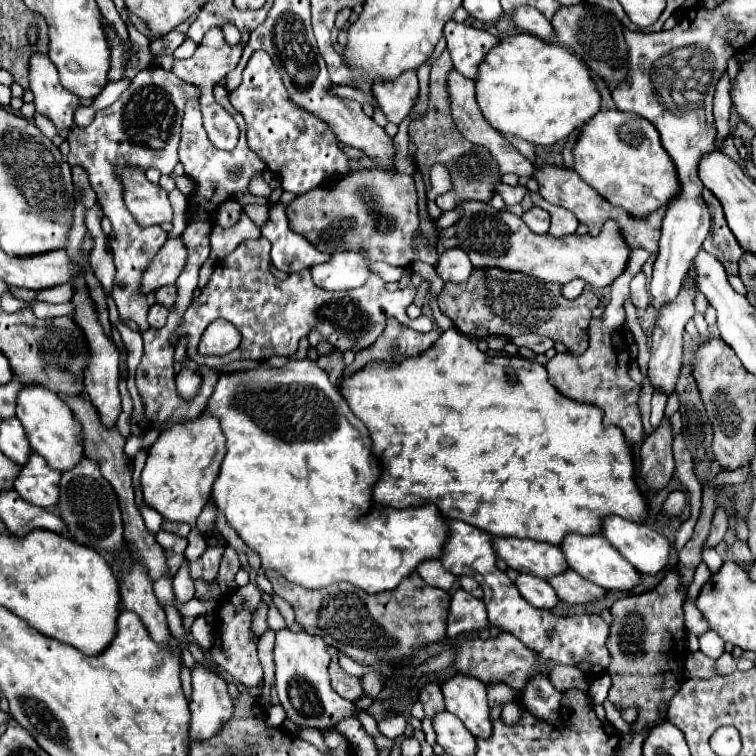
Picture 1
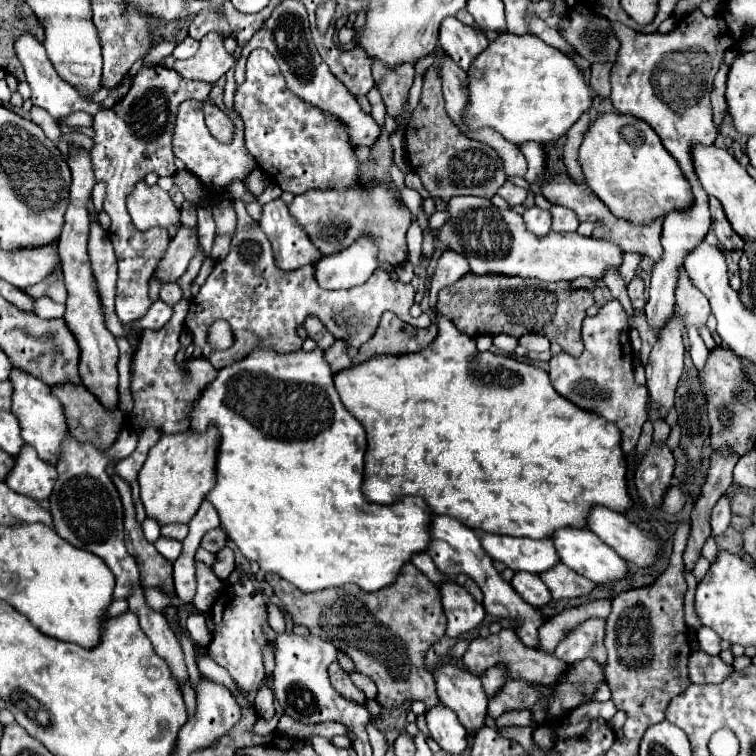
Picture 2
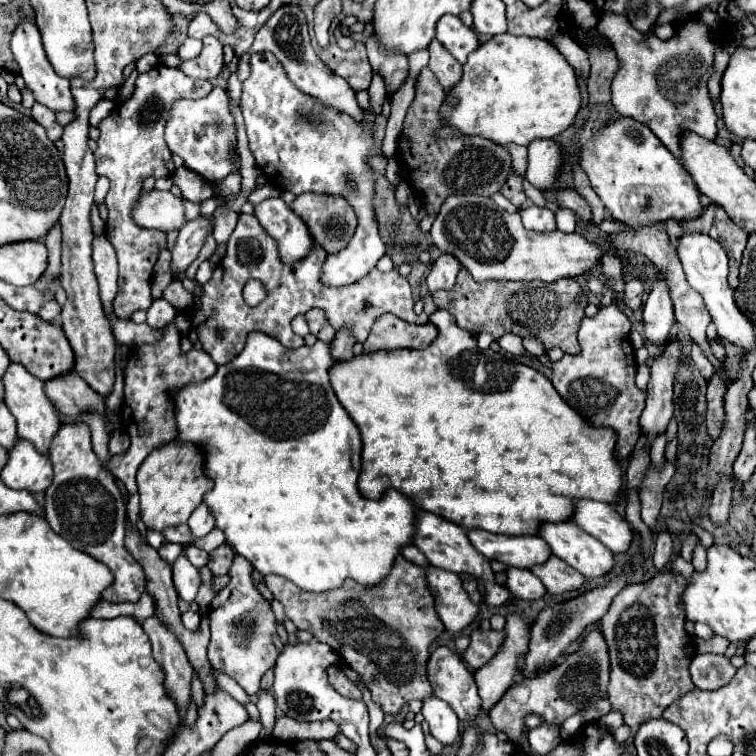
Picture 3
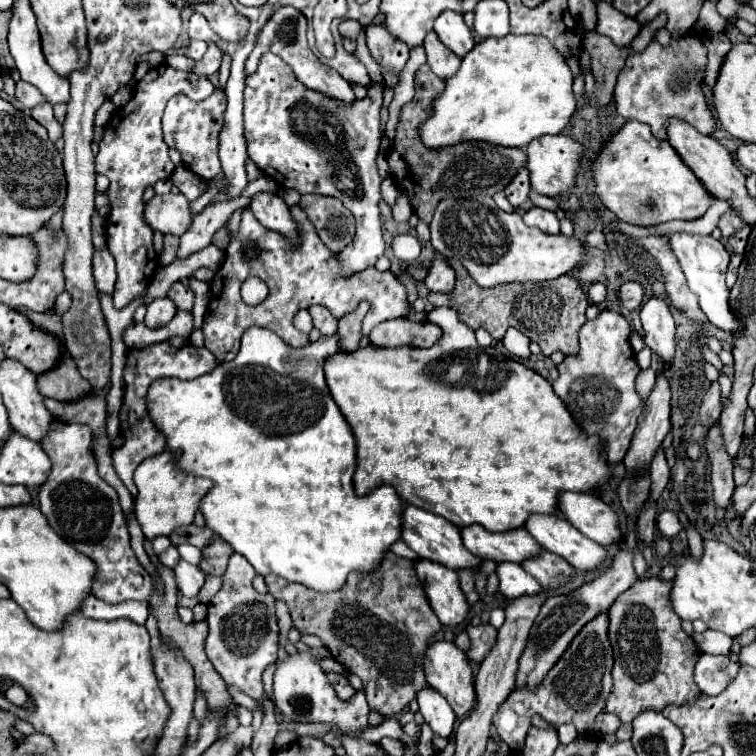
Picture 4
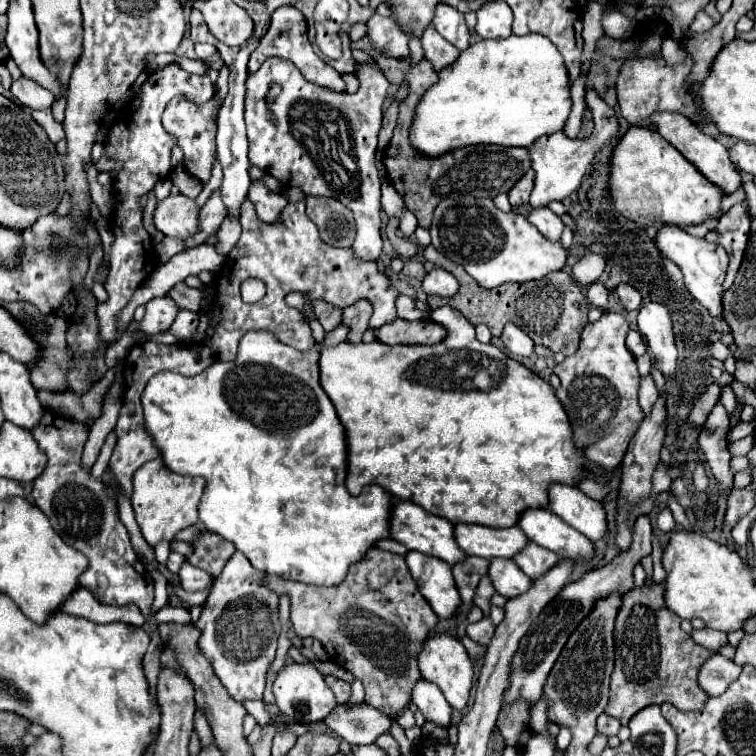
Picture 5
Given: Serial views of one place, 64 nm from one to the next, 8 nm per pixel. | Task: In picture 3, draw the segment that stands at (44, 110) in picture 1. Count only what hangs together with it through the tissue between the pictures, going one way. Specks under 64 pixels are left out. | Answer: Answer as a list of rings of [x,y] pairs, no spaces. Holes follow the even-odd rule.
[[[22,18],[16,26],[16,30],[12,32],[12,40],[10,40],[10,48],[14,54],[14,60],[20,66],[20,76],[24,78],[26,86],[34,92],[36,102],[48,106],[50,110],[72,110],[74,108],[74,100],[70,94],[70,80],[62,78],[54,72],[54,68],[50,66],[44,48],[42,48],[42,40],[40,40],[40,32],[34,24],[32,18]],[[102,99],[90,112],[90,125],[97,127],[102,119],[107,117],[116,108],[113,100]]]

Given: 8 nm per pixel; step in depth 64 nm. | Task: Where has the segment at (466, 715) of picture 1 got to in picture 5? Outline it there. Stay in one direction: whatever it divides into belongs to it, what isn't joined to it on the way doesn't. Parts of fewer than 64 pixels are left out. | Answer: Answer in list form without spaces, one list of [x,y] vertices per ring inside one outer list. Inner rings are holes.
[[[436,634],[436,636],[426,638],[424,646],[422,646],[422,652],[418,654],[418,668],[420,668],[422,678],[438,684],[438,688],[442,690],[442,694],[446,696],[446,700],[452,708],[464,710],[464,706],[468,702],[474,670],[472,670],[472,662],[470,662],[470,656],[468,656],[466,648],[462,646],[462,642],[456,636]]]

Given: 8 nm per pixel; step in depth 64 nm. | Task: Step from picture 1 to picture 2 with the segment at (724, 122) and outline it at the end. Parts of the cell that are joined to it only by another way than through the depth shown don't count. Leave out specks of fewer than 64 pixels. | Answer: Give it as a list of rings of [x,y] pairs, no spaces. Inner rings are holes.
[[[722,62],[720,70],[714,78],[714,86],[712,86],[712,106],[714,106],[714,116],[716,116],[716,124],[720,124],[722,114],[726,112],[726,100],[724,100],[724,92],[726,92],[726,74],[728,74],[728,64]]]

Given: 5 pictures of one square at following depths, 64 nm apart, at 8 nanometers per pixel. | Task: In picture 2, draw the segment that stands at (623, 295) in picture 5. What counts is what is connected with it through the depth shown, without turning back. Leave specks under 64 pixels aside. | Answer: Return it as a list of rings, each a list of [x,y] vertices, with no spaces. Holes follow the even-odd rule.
[[[634,278],[630,284],[628,284],[628,296],[632,300],[632,308],[634,310],[642,310],[646,300],[644,300],[644,282],[642,278]]]

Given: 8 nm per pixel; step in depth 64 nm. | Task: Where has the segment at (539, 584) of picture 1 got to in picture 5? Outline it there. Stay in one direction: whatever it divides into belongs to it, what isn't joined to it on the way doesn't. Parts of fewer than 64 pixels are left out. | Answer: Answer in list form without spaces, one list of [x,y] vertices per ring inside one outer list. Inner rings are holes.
[[[492,558],[488,566],[488,578],[494,584],[494,590],[506,598],[514,598],[530,588],[532,578],[524,576],[520,568],[510,558]]]

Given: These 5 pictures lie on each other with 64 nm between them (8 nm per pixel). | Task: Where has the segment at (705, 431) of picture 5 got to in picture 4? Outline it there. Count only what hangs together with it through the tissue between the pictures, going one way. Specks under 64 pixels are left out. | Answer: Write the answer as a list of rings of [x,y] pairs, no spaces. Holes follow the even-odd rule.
[[[714,422],[708,428],[708,434],[704,438],[704,446],[710,458],[710,482],[714,488],[714,502],[718,508],[726,508],[730,504],[732,492],[734,492],[734,480],[732,480],[732,470],[734,470],[734,458],[724,450],[722,442],[722,426],[720,422]]]

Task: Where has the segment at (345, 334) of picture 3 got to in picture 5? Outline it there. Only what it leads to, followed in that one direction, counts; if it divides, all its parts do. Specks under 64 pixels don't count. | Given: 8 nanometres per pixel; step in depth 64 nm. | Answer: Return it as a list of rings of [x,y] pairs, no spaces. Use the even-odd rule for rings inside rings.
[[[366,298],[356,300],[352,306],[344,308],[344,320],[342,322],[352,324],[352,332],[348,336],[350,342],[360,342],[362,340],[362,334],[368,328],[370,316],[372,316],[372,304]]]

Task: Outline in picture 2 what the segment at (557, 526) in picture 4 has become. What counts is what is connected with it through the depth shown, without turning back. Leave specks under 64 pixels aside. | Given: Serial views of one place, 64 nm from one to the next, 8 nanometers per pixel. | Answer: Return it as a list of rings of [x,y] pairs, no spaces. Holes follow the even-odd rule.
[[[558,528],[552,534],[552,542],[554,542],[554,548],[556,548],[560,560],[566,566],[570,566],[572,570],[580,572],[584,578],[588,578],[596,584],[622,580],[626,576],[626,570],[628,570],[626,562],[616,552],[612,552],[594,532],[590,532],[586,528]]]

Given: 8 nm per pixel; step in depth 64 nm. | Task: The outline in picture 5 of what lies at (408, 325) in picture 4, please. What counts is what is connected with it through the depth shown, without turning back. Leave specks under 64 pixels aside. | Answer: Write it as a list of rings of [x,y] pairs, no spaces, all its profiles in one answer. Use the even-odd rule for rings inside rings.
[[[396,318],[390,324],[384,324],[376,330],[376,340],[384,344],[438,344],[446,336],[444,326],[432,320],[416,320],[408,322]]]

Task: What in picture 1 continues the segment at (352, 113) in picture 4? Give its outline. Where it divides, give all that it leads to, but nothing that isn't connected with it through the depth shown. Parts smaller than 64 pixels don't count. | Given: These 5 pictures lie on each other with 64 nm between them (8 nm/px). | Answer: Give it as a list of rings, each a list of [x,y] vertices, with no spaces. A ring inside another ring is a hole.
[[[256,50],[248,60],[242,84],[230,94],[230,102],[246,120],[250,150],[254,150],[266,168],[280,180],[282,190],[304,194],[336,178],[336,174],[338,178],[346,178],[352,172],[348,164],[350,158],[342,152],[340,140],[332,128],[288,98],[278,68],[264,50]],[[344,252],[332,254],[324,264],[310,268],[314,282],[324,290],[350,290],[362,286],[370,272],[366,252]]]

